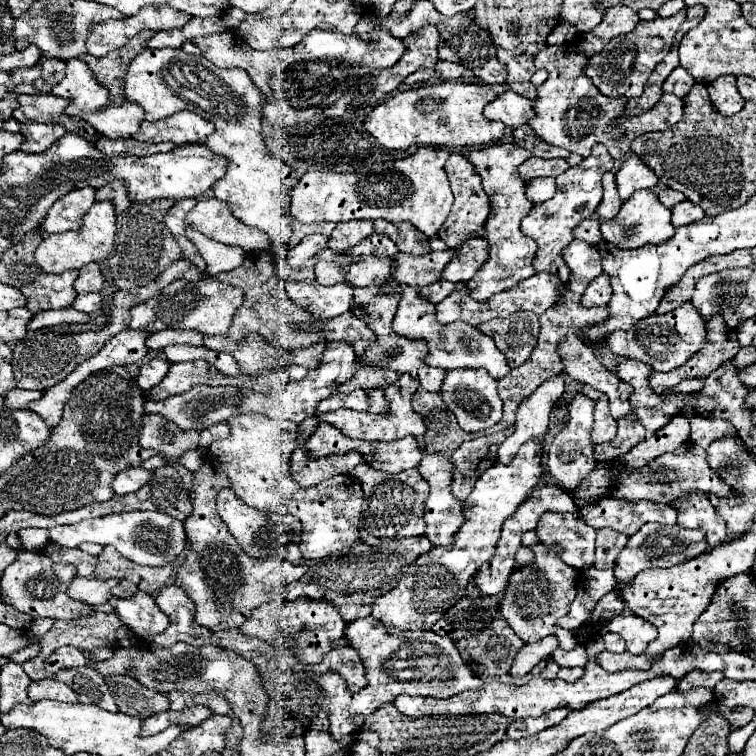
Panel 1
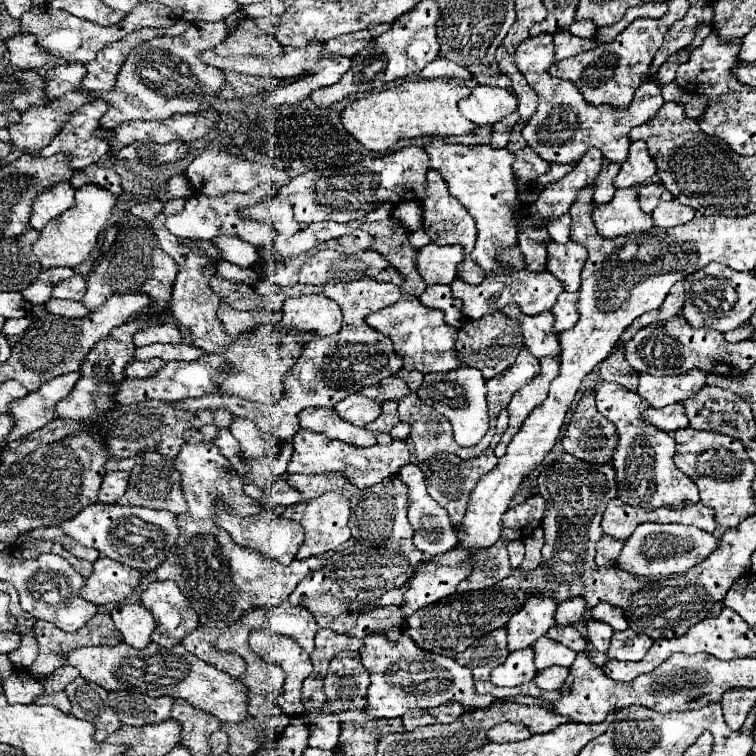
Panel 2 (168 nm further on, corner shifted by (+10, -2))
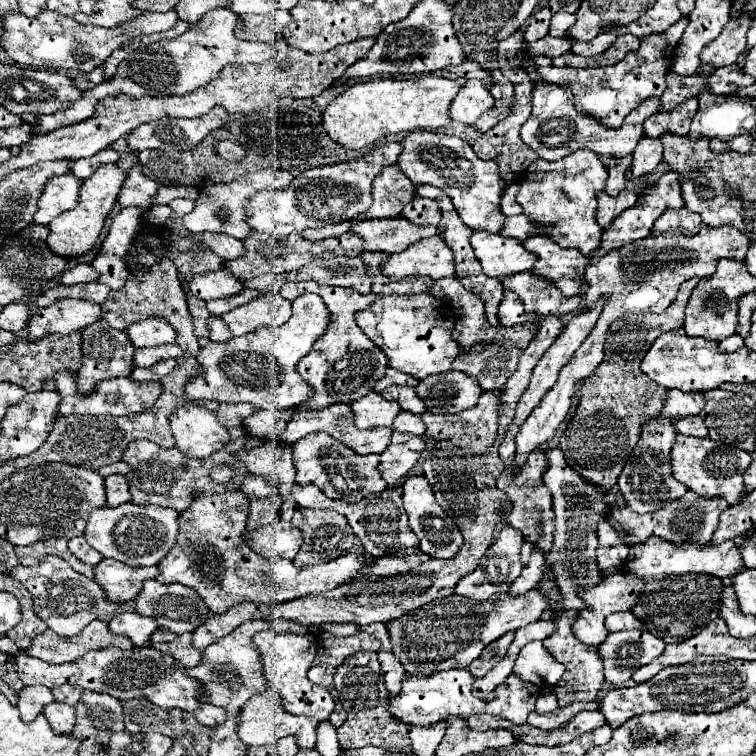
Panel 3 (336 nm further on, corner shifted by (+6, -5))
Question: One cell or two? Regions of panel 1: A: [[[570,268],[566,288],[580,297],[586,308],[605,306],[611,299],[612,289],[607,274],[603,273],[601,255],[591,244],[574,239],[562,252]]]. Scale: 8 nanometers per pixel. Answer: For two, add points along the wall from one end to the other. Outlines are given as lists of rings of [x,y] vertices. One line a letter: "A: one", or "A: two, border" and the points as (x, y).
A: two, border (602, 273), (595, 277), (579, 296)

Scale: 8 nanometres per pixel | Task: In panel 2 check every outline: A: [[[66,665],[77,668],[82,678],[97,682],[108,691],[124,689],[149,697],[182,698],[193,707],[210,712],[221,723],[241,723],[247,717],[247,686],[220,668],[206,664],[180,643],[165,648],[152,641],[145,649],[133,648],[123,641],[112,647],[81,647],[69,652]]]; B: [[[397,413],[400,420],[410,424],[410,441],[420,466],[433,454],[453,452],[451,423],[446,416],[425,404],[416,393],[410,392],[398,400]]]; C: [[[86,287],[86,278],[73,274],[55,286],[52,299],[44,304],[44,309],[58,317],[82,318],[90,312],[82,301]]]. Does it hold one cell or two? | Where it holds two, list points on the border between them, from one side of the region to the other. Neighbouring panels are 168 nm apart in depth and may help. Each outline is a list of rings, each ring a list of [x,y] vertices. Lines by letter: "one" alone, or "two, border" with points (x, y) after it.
A: one
B: one
C: two, border (52, 298), (77, 299), (81, 301)

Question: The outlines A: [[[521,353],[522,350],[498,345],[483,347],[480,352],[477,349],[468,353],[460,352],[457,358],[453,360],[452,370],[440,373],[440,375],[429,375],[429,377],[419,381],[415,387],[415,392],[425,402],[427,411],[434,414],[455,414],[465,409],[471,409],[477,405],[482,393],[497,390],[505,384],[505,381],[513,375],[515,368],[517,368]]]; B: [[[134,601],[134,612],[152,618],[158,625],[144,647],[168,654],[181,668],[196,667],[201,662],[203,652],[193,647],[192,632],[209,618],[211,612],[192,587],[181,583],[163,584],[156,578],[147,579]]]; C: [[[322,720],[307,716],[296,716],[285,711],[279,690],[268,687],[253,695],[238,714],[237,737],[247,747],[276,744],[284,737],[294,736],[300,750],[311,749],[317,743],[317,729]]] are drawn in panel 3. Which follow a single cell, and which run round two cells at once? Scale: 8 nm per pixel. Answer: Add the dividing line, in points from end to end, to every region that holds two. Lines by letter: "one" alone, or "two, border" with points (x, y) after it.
A: two, border (452, 370), (458, 370), (472, 376), (483, 392)
B: two, border (191, 632), (181, 633), (168, 642), (150, 640)
C: one

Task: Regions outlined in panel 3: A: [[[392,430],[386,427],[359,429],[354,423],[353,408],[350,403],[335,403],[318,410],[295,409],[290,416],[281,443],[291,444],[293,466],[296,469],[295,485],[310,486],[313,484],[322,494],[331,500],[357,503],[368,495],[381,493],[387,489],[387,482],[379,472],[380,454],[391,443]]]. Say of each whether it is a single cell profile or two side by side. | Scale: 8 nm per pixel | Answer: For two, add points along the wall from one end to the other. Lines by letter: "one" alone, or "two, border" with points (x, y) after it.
A: two, border (291, 444), (309, 432), (321, 430), (337, 438), (358, 454), (379, 454)

